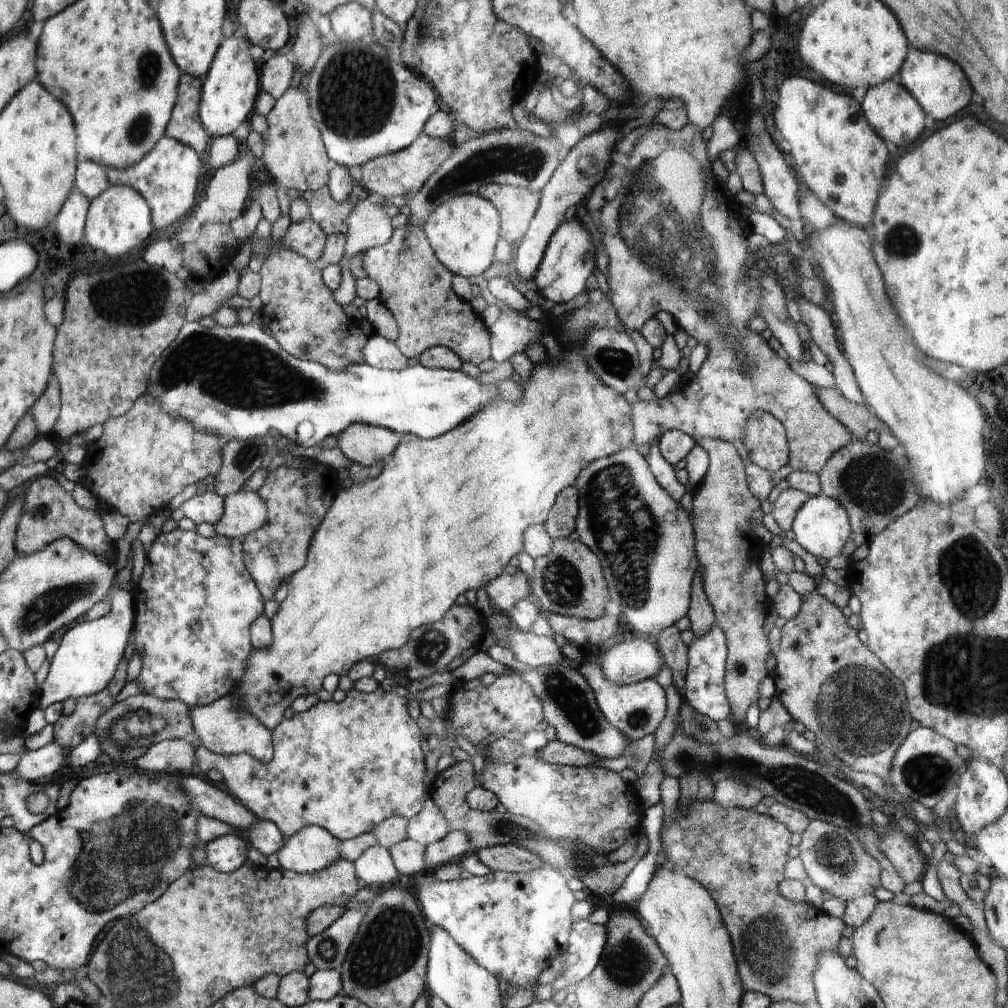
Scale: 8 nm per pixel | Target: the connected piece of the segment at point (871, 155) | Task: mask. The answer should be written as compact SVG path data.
M788 78L778 90L774 124L790 146L802 182L845 223L871 229L874 206L884 182L888 150L866 122L860 104L806 78Z

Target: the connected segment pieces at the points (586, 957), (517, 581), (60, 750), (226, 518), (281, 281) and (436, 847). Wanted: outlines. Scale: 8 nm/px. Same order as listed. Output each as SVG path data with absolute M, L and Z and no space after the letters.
M574 923L568 936L566 950L578 956L566 972L566 985L571 988L580 980L585 980L598 965L602 952L606 948L608 930L605 925Z
M524 573L513 576L510 574L498 576L498 578L494 578L494 582L490 582L490 586L486 588L486 592L488 592L491 603L496 610L504 614L507 614L508 610L518 600L531 597L529 580Z
M52 741L38 750L28 751L22 755L15 774L36 783L66 766L70 750Z
M240 490L224 499L224 512L220 522L213 528L218 536L242 539L246 534L255 532L266 521L264 500L250 490Z
M282 214L272 224L274 246L259 272L260 313L266 327L282 349L295 358L322 364L334 372L342 372L350 364L364 364L362 350L369 336L364 334L357 322L346 316L343 306L336 304L333 292L323 282L321 268L282 244L290 224L290 216Z
M456 830L449 833L443 840L431 843L424 850L424 866L426 872L436 870L451 862L459 861L471 852L468 834Z

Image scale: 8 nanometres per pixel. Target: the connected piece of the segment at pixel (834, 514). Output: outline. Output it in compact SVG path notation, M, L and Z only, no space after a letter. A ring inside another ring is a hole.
M822 494L809 497L800 510L796 512L792 524L792 530L796 535L795 542L803 549L817 558L826 558L843 555L844 545L851 538L851 524L847 510L838 501L834 501Z

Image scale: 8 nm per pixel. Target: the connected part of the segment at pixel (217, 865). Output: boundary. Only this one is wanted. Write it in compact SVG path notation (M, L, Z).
M225 835L203 844L207 853L206 865L221 873L233 873L248 859L248 845L240 837Z

